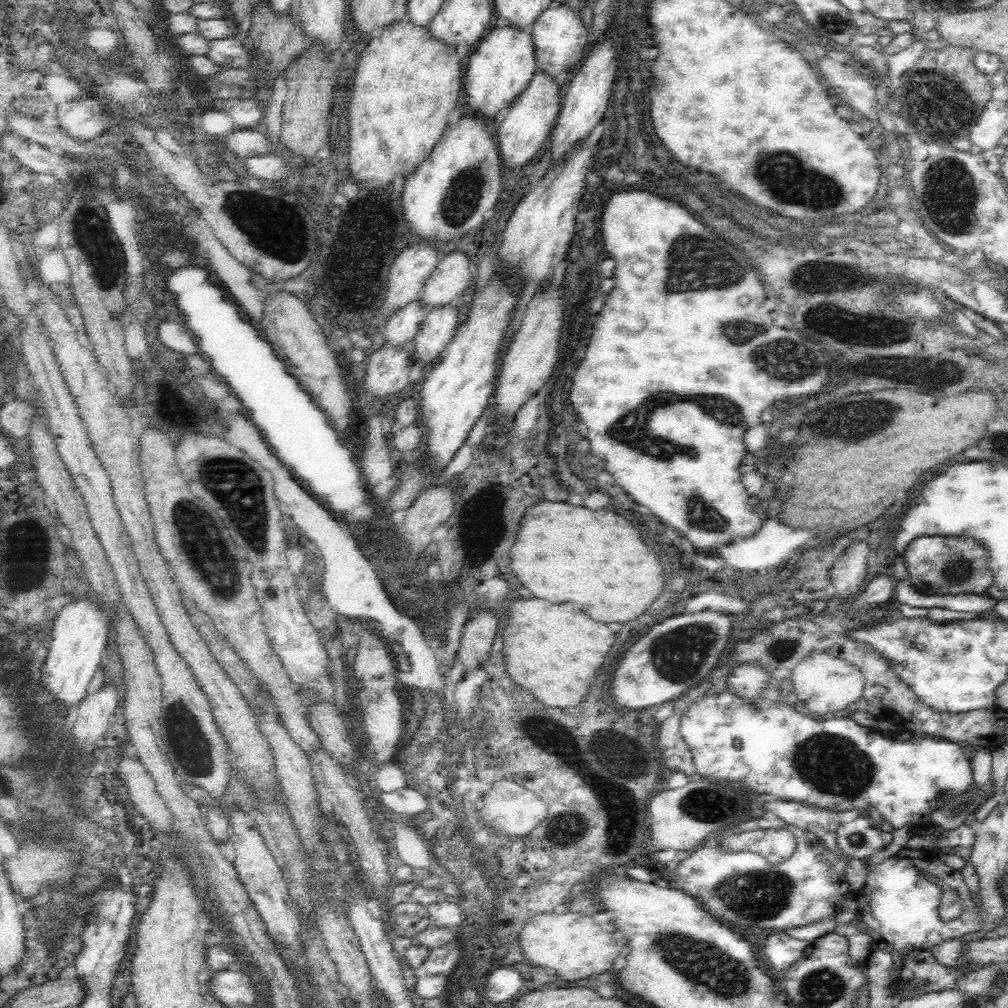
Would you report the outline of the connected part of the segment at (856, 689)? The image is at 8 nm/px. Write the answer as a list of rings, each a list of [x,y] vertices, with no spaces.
[[[812,651],[794,665],[791,681],[800,700],[806,702],[806,708],[818,714],[846,708],[861,697],[865,685],[863,675],[858,668],[853,668],[845,660],[820,651]]]

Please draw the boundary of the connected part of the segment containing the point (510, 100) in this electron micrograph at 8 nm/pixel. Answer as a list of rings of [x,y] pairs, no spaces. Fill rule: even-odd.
[[[507,24],[502,29],[491,26],[470,56],[463,77],[461,101],[464,111],[486,122],[494,122],[496,116],[516,102],[516,98],[528,88],[537,70],[534,50],[530,32],[520,32]]]

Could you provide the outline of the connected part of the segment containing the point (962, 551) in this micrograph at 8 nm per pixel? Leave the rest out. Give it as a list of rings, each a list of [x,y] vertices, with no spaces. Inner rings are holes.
[[[924,536],[912,541],[903,552],[909,581],[916,592],[930,595],[982,595],[991,585],[985,550],[973,539]]]

